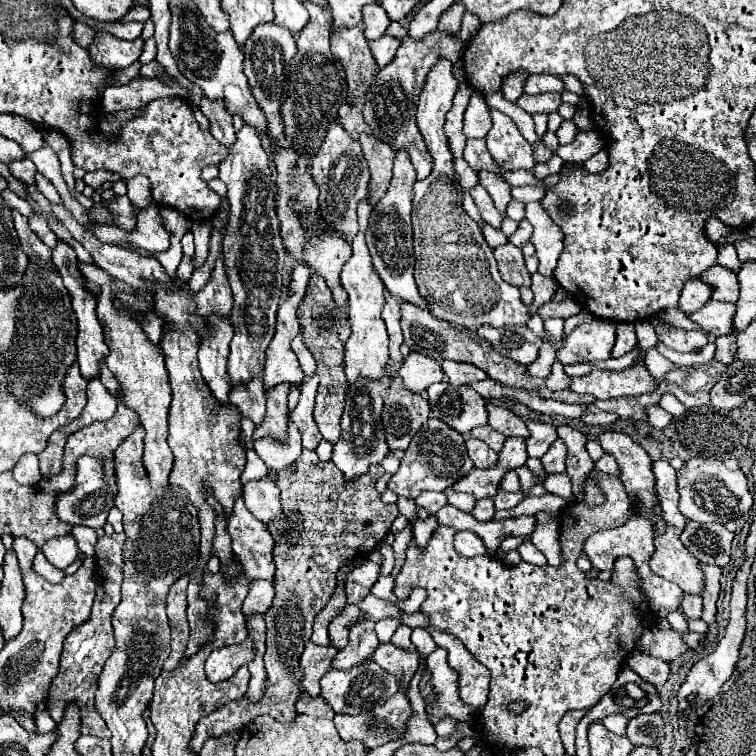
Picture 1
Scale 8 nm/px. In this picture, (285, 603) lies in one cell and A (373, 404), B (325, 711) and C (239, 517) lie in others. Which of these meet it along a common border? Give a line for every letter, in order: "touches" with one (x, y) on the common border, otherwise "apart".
A: touches (355, 477)
B: touches (296, 703)
C: touches (272, 550)

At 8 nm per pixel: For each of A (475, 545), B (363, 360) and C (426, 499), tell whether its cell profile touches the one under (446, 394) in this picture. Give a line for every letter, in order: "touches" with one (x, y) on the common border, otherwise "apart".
A: apart
B: apart
C: apart

